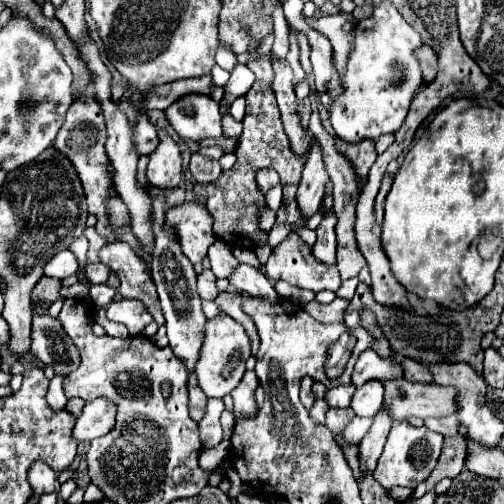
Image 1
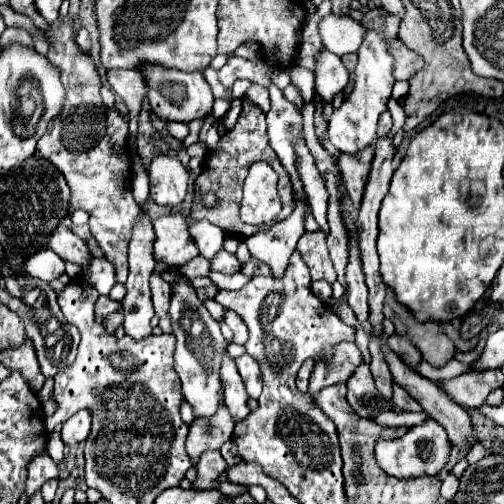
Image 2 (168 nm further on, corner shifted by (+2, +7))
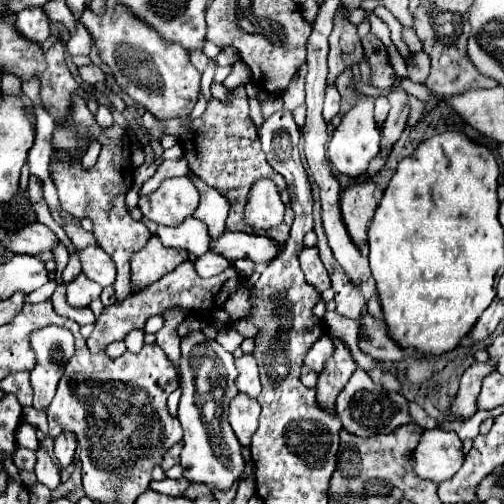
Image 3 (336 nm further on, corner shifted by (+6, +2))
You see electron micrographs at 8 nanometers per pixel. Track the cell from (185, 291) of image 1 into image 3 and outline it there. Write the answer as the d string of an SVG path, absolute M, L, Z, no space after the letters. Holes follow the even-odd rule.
M202 331L190 333L182 339L182 359L180 359L180 411L178 419L184 429L184 449L182 449L182 469L184 479L192 483L212 485L220 491L230 489L244 475L242 445L238 443L230 423L228 423L228 405L238 395L236 389L238 371L234 367L234 357L218 341L210 341ZM202 405L224 405L216 409L216 423L208 423L202 413Z

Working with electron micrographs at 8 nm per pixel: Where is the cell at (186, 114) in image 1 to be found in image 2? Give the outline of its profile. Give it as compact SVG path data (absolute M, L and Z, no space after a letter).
M140 68L144 70L144 76L148 78L148 100L152 106L152 112L166 120L166 122L192 122L192 120L200 120L206 118L208 114L212 114L212 104L214 104L214 96L212 90L208 86L208 82L204 80L204 76L200 72L180 72L180 70L166 70L166 68Z

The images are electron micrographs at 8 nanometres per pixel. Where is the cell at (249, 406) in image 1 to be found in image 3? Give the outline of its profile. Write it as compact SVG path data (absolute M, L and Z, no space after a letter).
M242 355L240 359L236 359L236 369L238 369L236 385L240 393L256 397L260 393L260 379L258 379L258 365L254 355Z

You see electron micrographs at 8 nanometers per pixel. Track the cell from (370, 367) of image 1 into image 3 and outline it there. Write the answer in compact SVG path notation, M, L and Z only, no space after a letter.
M322 335L322 337L308 349L308 353L306 353L306 357L304 357L304 365L310 367L310 369L314 369L316 373L320 373L324 361L326 361L330 355L332 355L332 339L330 339L328 335Z

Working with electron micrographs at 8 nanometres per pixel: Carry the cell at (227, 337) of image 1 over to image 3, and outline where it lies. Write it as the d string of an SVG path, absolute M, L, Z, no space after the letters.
M238 393L236 399L232 399L228 421L242 447L250 445L252 435L258 429L258 415L260 415L260 403L256 399L244 393Z

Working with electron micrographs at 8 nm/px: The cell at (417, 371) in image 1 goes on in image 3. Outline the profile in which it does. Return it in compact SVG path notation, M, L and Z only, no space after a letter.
M364 313L360 315L358 325L360 325L358 345L366 355L370 355L376 361L386 361L386 363L402 361L404 351L388 335L384 321L378 321L370 313Z

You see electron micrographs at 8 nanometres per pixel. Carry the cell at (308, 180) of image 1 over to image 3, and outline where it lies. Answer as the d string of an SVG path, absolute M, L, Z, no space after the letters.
M224 231L218 239L210 239L208 249L228 261L252 259L254 263L268 263L278 255L278 247L268 237L242 231Z

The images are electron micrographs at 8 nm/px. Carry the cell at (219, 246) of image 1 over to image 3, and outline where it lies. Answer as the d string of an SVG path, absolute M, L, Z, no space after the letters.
M188 217L188 221L184 221L184 225L178 225L176 229L158 225L156 237L162 241L164 247L186 249L196 257L208 251L208 241L210 241L206 225L194 217Z

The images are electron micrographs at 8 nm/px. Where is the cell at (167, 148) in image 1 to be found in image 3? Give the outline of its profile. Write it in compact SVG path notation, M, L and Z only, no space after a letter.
M174 177L174 179L166 179L160 189L148 197L140 197L138 201L138 209L142 211L142 215L158 225L170 225L176 227L180 225L186 217L192 217L192 213L196 211L200 203L200 193L194 187L194 183L188 177Z

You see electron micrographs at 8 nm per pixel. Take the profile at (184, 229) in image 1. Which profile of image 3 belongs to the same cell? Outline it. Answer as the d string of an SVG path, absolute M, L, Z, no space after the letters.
M152 237L144 249L140 249L132 257L132 289L146 289L170 271L174 271L180 263L188 259L188 251L184 249L164 249L156 237Z

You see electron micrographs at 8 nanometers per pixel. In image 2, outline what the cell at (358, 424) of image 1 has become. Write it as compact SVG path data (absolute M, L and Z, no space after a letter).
M388 410L388 412L380 412L378 416L370 418L372 422L380 424L380 426L416 426L420 422L426 420L424 414L414 414L414 412L398 412L398 410Z

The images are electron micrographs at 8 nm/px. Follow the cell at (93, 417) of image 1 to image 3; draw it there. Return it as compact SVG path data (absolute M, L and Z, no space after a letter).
M72 433L58 435L54 441L54 457L58 459L62 469L66 469L74 461L74 453L76 453L76 437L72 437Z

